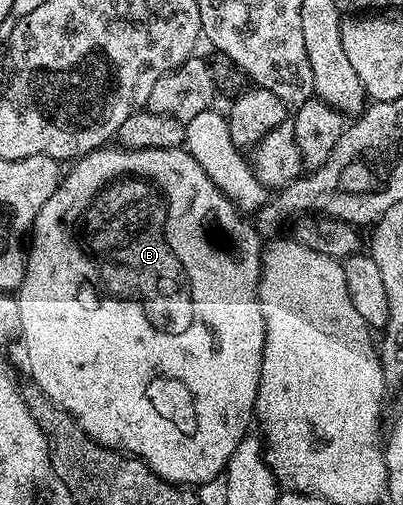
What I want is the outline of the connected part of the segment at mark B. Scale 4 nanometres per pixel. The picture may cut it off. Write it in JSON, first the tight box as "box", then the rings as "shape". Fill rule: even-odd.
{"box":[16,145,266,485],"shape":[[[107,145],[88,152],[71,167],[74,168],[61,176],[56,193],[44,201],[44,209],[36,217],[28,239],[24,281],[16,292],[22,326],[20,339],[26,342],[29,378],[56,405],[68,409],[90,439],[142,459],[160,478],[179,485],[201,485],[217,479],[225,472],[232,453],[236,453],[236,445],[246,438],[256,419],[254,406],[266,340],[264,313],[258,300],[264,238],[246,220],[249,218],[212,185],[212,177],[200,169],[196,157],[182,147],[130,151],[121,145]],[[210,227],[234,227],[234,255],[210,236]]]}

